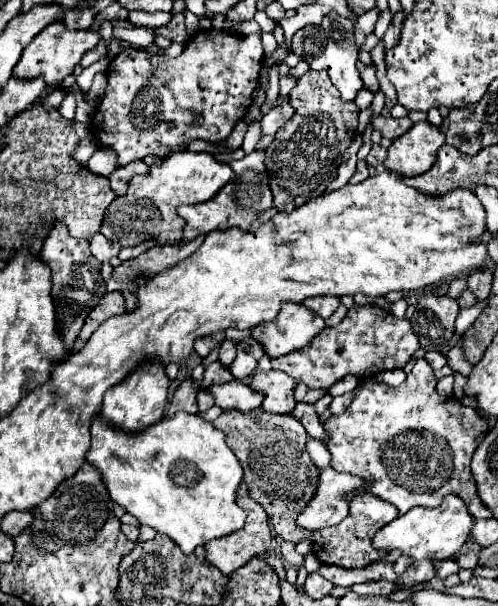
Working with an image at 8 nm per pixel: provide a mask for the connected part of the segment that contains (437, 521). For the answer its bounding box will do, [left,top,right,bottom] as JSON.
[373,496,473,562]

